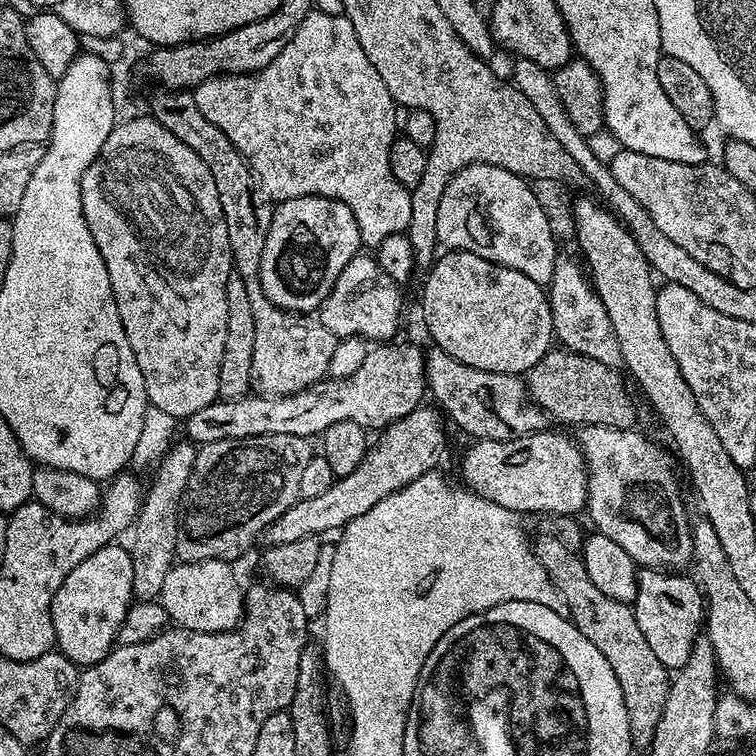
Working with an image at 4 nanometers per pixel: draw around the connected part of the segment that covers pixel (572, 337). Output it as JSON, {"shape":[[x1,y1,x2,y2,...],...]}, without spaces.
{"shape":[[564,254,557,255,552,283,547,289,548,305,552,307,552,331,555,339,559,343,561,340,564,343,561,345,569,352,589,356,606,366,619,369,624,359,622,350,618,350,614,326,610,326,610,314,606,314,606,306,602,306,602,298,598,298,585,269,577,264]]}

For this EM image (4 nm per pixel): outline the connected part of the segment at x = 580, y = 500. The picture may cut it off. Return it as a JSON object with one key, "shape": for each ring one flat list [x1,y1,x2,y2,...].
{"shape":[[545,430,542,432,530,432,527,434,516,434,511,438,502,440,476,440,464,452,464,480,463,483,467,485,471,491,475,492,477,496,486,498,490,502,494,502,498,506,502,506,506,510,517,514,525,514,524,512,561,512,562,515,568,516,571,512,585,511,588,502,588,469,584,456,580,453,579,443,567,440,560,432,552,432,553,430]]}

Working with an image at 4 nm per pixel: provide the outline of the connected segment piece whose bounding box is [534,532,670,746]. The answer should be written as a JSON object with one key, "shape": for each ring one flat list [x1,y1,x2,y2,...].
{"shape":[[544,532,534,540,534,551,542,570,546,570,550,582,558,590,572,625,583,636,590,638,590,642,594,642,594,646,602,650,602,658,610,662,610,670,614,670,618,686,622,686,624,705,628,707,633,745,647,745,666,706,669,669,664,668,660,659,654,655,654,650,650,650,646,634,642,634,642,629,638,627,635,611,627,604,614,602,614,598,606,598,606,594,602,594,602,590,598,590,594,582,590,582,583,555,577,549,575,552,566,541]]}

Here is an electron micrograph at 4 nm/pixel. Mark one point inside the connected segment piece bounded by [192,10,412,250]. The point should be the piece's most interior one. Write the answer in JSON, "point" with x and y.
{"point":[318,121]}

